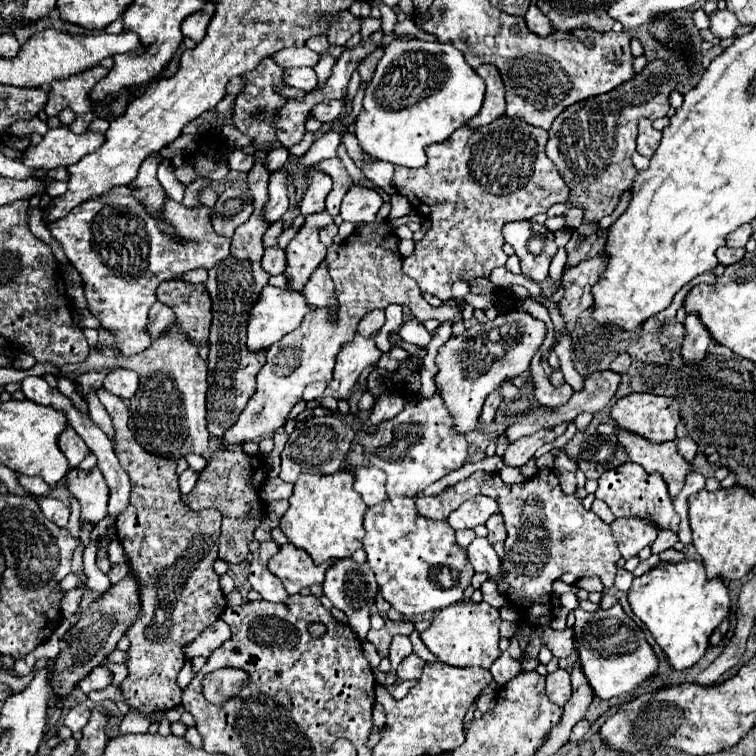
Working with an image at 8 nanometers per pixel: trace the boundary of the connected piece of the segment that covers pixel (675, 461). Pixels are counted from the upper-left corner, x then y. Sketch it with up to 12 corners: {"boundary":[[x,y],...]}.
{"boundary":[[615,426],[631,462],[661,472],[671,498],[681,492],[691,464],[675,442],[655,444]]}

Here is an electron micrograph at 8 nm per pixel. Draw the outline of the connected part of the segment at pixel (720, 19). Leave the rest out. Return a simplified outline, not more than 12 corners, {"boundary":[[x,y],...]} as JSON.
{"boundary":[[729,10],[709,16],[711,30],[721,40],[733,38],[739,28]]}

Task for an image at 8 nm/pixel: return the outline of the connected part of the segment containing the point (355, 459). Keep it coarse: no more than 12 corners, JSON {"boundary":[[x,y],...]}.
{"boundary":[[361,448],[347,456],[353,488],[367,506],[387,498],[385,472],[365,464]]}

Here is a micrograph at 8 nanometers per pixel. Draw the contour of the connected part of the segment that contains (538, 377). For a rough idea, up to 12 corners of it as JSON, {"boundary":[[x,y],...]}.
{"boundary":[[533,358],[533,386],[527,390],[541,406],[563,406],[571,386],[551,388],[541,366]]}

